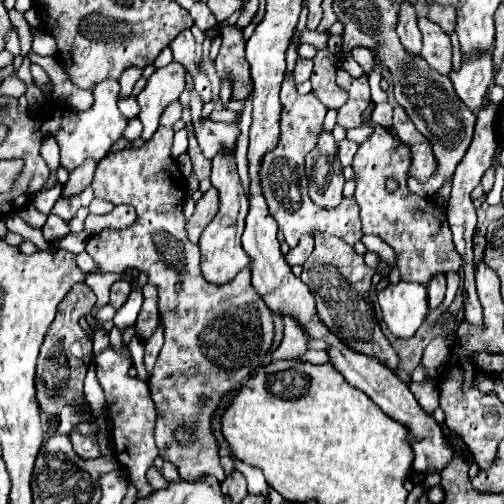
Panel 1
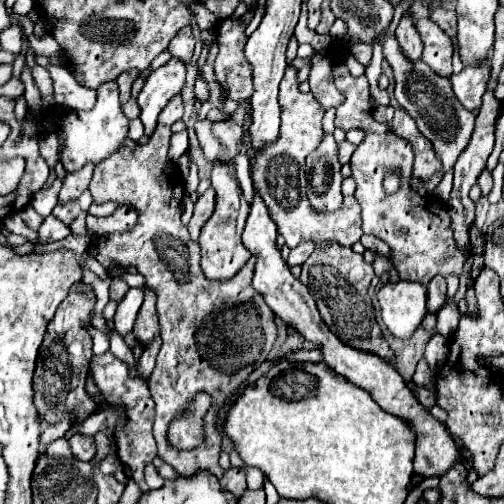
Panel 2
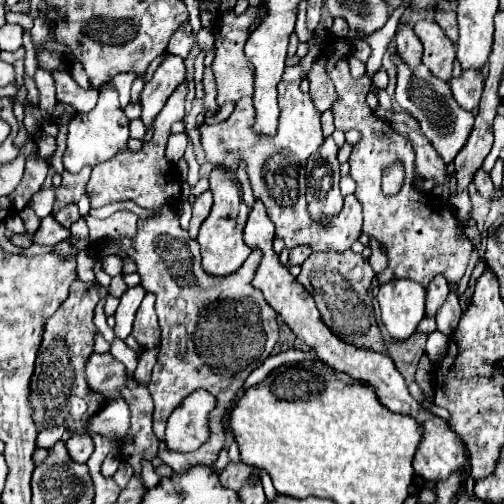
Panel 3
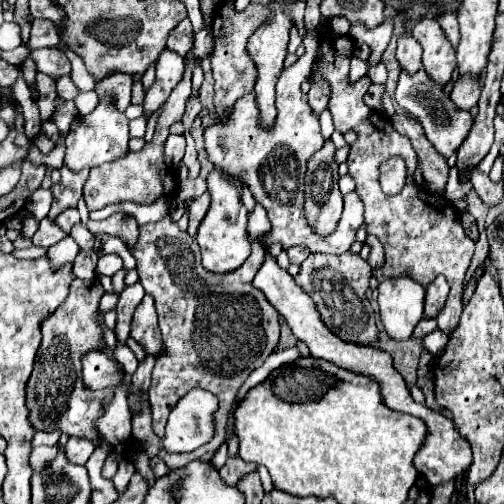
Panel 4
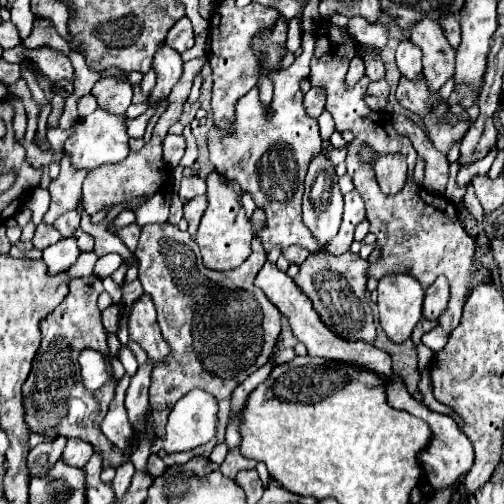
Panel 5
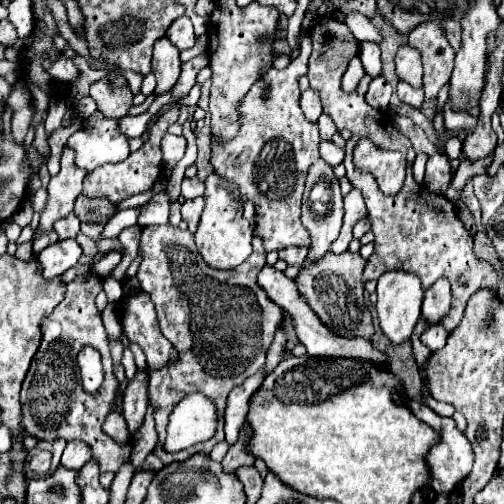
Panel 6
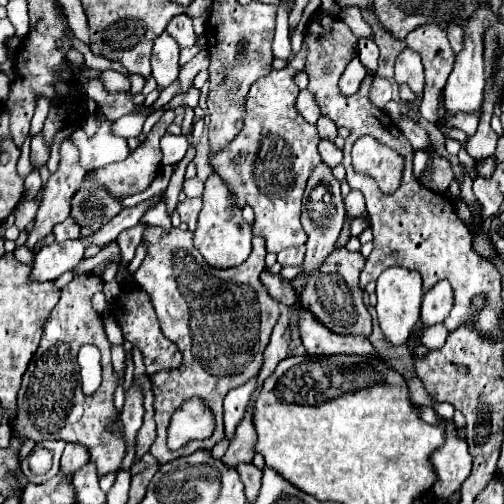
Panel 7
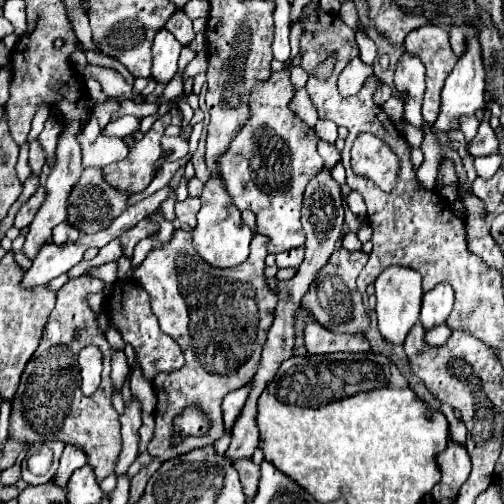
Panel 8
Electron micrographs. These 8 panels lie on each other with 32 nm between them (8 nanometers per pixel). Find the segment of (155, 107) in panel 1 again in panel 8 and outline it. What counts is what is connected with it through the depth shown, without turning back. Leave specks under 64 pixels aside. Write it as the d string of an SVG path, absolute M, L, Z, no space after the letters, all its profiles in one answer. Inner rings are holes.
M166 28L158 30L158 34L154 38L154 46L152 46L152 56L154 56L152 76L158 82L164 82L164 84L170 82L170 78L174 76L174 72L178 68L180 50L182 50L182 44L178 40L174 40L174 36Z

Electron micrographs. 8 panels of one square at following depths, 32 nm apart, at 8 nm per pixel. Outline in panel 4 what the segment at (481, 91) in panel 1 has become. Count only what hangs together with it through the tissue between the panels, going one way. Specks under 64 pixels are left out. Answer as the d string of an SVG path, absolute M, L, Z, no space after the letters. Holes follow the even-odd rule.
M456 80L450 100L460 108L460 110L470 110L472 106L478 104L480 98L480 84L478 80Z

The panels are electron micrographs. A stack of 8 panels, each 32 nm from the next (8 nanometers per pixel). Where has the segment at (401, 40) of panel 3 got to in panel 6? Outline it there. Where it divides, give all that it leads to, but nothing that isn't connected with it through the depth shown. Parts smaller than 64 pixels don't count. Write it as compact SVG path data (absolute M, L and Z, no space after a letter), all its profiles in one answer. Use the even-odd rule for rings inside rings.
M406 44L398 50L396 76L400 82L408 82L412 88L422 86L422 62L420 62L420 52L416 52L416 48L410 48Z

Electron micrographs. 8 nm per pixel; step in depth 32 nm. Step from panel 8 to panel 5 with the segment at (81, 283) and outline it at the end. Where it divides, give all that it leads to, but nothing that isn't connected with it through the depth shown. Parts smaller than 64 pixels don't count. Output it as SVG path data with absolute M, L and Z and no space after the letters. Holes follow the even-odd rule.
M98 276L74 278L70 282L70 292L56 310L42 320L42 344L34 356L28 380L22 386L24 402L24 422L30 432L54 438L80 438L94 446L94 452L102 456L104 468L118 468L130 460L130 450L120 450L112 444L100 430L100 424L108 412L114 398L116 380L108 380L98 392L88 392L80 380L78 354L82 348L100 350L110 364L110 352L106 344L106 330L100 320L100 310L96 306L98 294L104 292L102 280Z

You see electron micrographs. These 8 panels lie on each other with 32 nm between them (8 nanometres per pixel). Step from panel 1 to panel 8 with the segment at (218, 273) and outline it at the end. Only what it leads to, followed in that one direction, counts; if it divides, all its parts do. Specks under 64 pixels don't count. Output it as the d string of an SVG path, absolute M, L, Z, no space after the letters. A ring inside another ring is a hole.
M212 176L202 190L202 208L198 212L198 224L194 228L194 248L196 252L216 268L228 268L228 266L238 266L248 254L250 254L250 240L252 240L252 230L242 224L240 212L234 208L224 184L220 178Z

